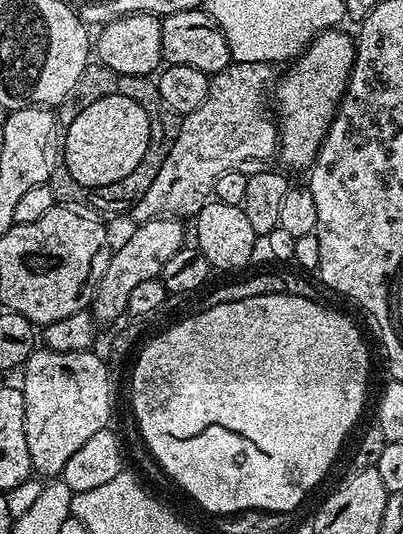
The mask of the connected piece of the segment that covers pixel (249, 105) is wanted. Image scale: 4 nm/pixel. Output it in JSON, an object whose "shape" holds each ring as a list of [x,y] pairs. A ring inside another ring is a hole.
{"shape":[[[232,61],[220,73],[210,76],[204,105],[181,116],[178,136],[172,149],[168,149],[168,157],[164,157],[164,165],[160,165],[160,173],[156,173],[156,181],[148,185],[148,193],[144,193],[134,207],[132,218],[135,224],[159,217],[193,217],[213,196],[216,177],[220,177],[220,173],[246,165],[242,163],[270,159],[273,155],[275,158],[279,150],[279,124],[268,106],[270,71],[272,67],[268,63]]]}

